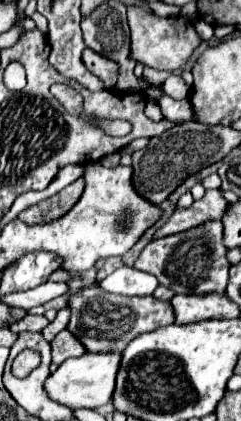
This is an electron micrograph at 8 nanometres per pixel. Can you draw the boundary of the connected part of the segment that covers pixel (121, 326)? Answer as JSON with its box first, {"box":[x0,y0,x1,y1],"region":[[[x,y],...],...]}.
{"box":[68,288,174,352],"region":[[[86,288],[84,292],[94,292],[94,296],[84,296],[76,292],[68,302],[72,308],[68,330],[82,342],[86,352],[122,352],[128,342],[132,342],[138,334],[158,330],[174,322],[170,302],[160,302],[154,296],[126,298],[102,292],[100,288]]]}

